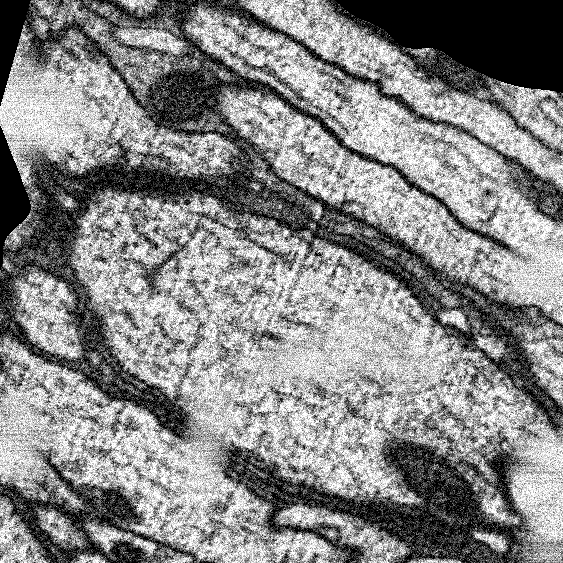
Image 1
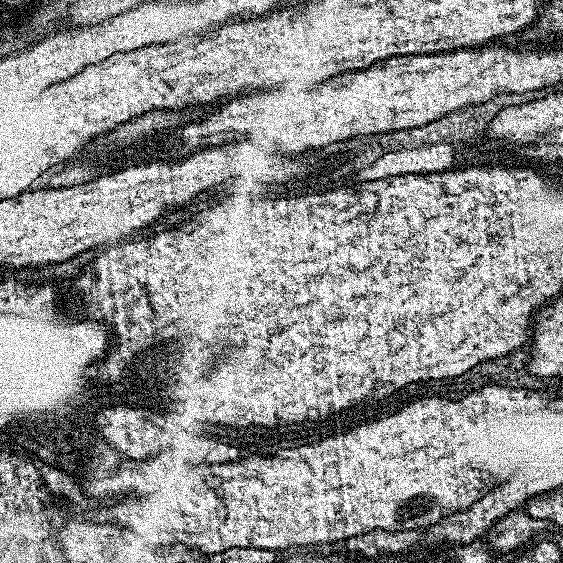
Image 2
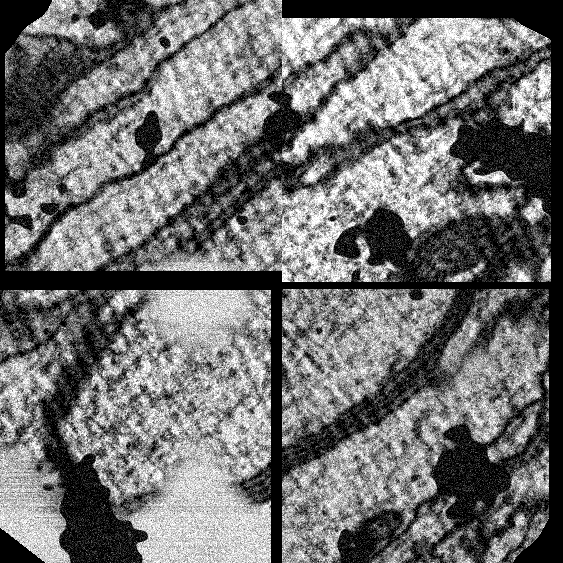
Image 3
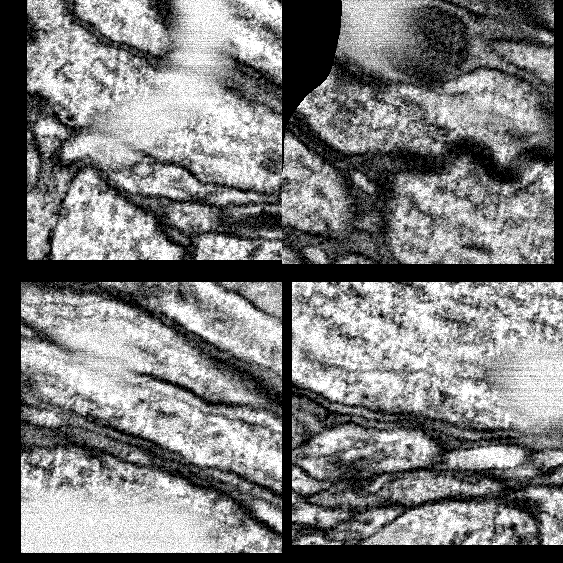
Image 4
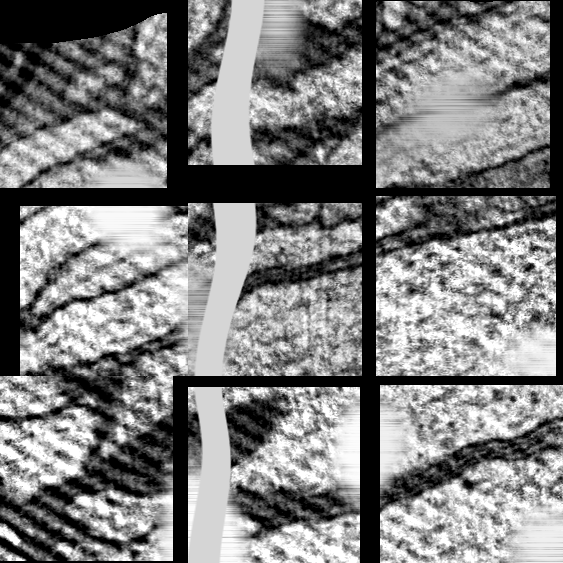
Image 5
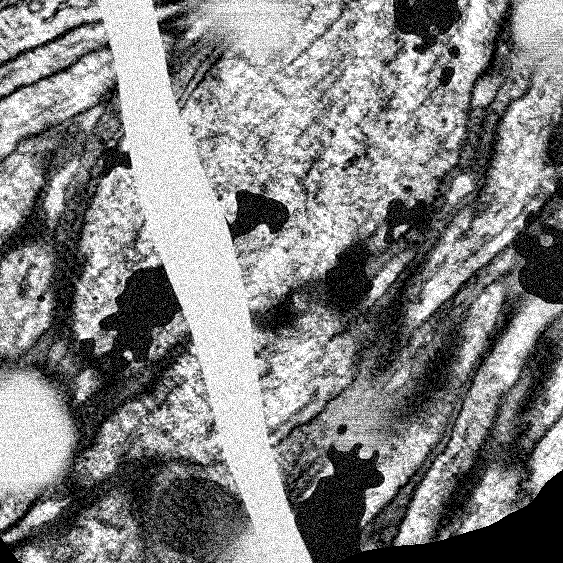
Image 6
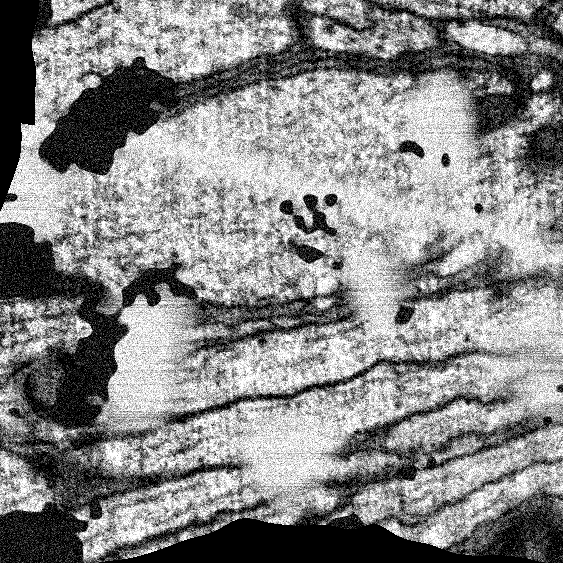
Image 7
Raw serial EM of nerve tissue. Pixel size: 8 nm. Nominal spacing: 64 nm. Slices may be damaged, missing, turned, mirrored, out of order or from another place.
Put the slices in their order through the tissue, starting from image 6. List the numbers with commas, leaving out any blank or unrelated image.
6, 4, 7, 1, 3, 2, 5

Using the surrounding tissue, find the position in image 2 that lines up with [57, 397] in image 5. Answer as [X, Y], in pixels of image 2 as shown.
[83, 304]

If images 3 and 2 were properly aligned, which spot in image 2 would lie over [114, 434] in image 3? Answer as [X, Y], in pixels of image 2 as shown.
[510, 238]

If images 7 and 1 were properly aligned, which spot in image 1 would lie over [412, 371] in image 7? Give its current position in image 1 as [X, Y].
[500, 234]

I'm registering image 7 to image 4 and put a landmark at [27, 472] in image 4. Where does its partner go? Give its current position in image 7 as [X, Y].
[215, 272]

